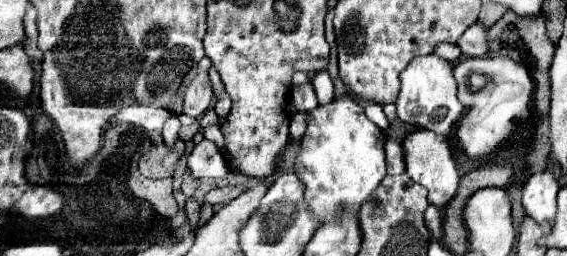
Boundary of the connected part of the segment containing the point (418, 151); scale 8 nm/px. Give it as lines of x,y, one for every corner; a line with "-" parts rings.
413,129
405,141
405,163
407,163
407,173
411,175
411,179
419,185
423,185
429,191
429,203
435,205
447,205
447,201
451,201
451,197
457,193
459,187
459,173
455,167
455,161
451,157
451,149
449,143
443,135
431,133
429,129

